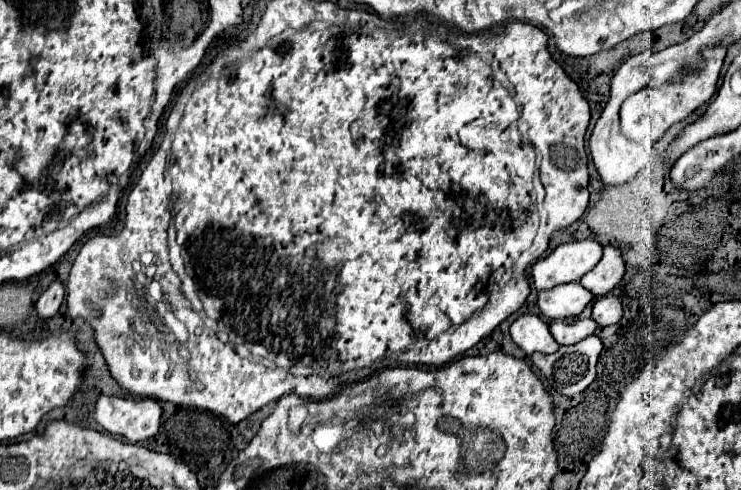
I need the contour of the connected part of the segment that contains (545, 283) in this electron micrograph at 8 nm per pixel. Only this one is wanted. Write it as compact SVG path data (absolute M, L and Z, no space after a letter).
M595 240L559 244L549 256L531 266L531 278L539 292L553 286L575 282L601 260L601 244Z

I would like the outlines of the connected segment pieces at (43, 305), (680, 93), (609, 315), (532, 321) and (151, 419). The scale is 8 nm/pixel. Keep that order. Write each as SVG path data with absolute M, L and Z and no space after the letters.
M55 280L55 282L39 296L39 300L37 300L37 304L35 304L37 316L39 316L41 320L53 318L53 316L59 312L59 306L61 306L61 302L63 302L63 294L65 294L65 290L63 290L61 282Z
M711 48L705 54L705 62L699 64L699 76L685 80L683 84L669 84L665 88L645 88L629 96L621 106L621 130L633 142L655 144L675 122L685 120L693 110L703 106L715 92L719 70L725 58L725 48Z
M603 296L603 298L597 298L593 302L593 314L591 318L599 324L599 326L611 326L611 324L617 324L623 316L623 308L621 308L621 298L619 296Z
M523 314L511 324L511 338L513 342L525 350L527 354L533 352L545 352L553 354L559 350L559 344L555 342L549 324L543 322L535 314Z
M99 396L95 404L95 422L109 434L125 436L129 442L141 442L157 434L161 424L161 406L151 398Z

